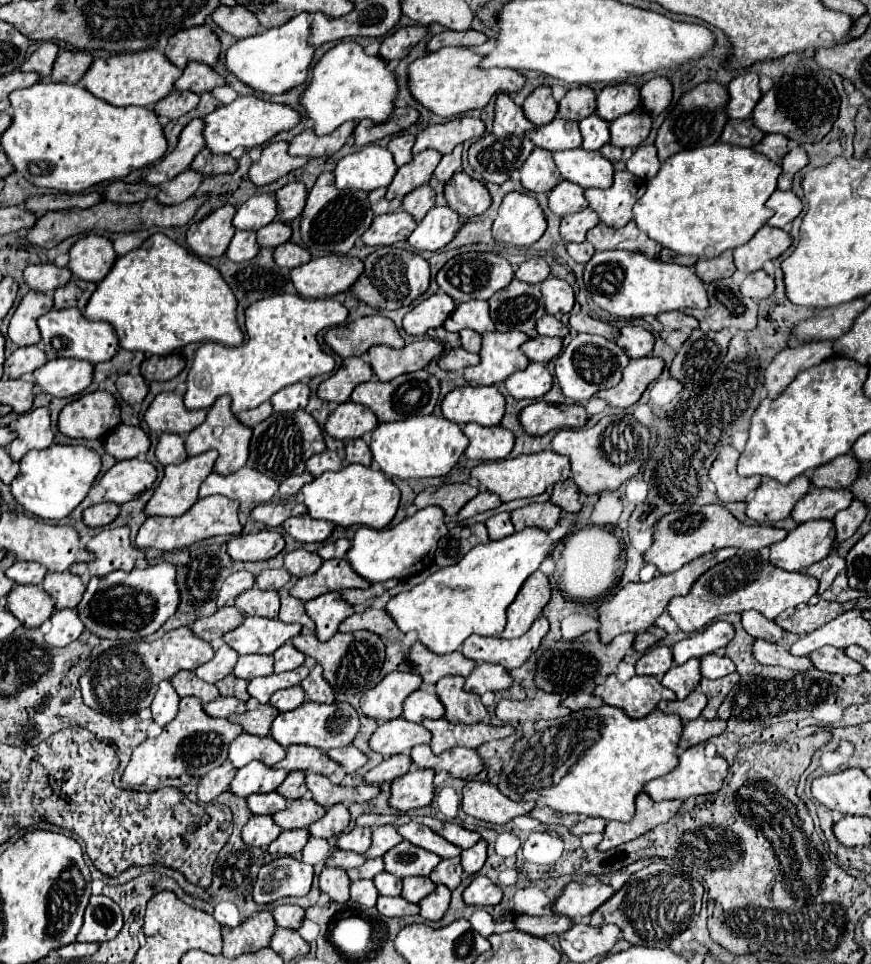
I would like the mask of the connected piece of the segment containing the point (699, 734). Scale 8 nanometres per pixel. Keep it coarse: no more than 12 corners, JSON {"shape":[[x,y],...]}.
{"shape":[[697,717],[683,725],[679,749],[705,743],[727,727],[721,719]]}

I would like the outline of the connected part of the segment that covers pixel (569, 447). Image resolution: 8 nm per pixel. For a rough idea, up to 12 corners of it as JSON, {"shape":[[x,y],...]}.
{"shape":[[631,415],[561,429],[551,449],[571,461],[583,495],[615,491],[649,455]]}

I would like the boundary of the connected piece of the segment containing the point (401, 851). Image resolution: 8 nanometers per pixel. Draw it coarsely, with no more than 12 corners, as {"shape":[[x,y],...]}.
{"shape":[[401,841],[383,855],[385,871],[405,879],[429,875],[441,861]]}

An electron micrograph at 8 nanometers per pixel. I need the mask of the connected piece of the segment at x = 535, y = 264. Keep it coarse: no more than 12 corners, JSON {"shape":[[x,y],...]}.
{"shape":[[529,259],[515,271],[525,283],[541,283],[549,277],[545,259]]}

